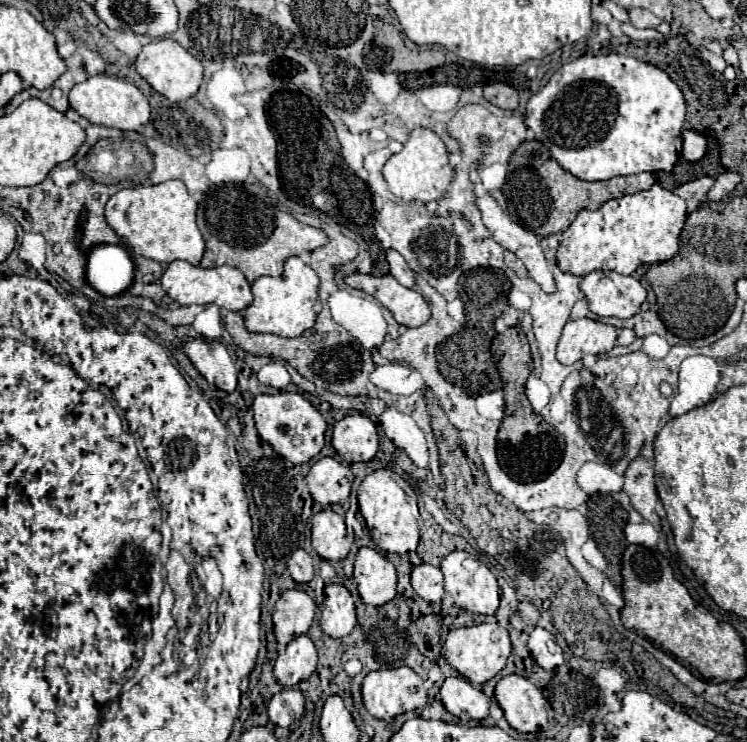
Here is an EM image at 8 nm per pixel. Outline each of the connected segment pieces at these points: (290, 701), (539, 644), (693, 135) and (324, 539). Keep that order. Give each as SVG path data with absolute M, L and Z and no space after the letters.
M286 688L268 702L268 716L276 726L290 726L304 712L304 694L298 688Z
M534 626L534 630L530 632L528 638L528 650L532 652L534 660L544 668L544 670L554 670L560 664L564 664L564 652L562 648L556 644L554 634L550 634L548 630Z
M684 130L682 132L684 138L684 148L682 148L682 158L688 162L698 162L704 158L706 150L708 150L708 142L706 136L696 132L696 130Z
M332 508L320 510L312 516L312 546L324 560L344 560L350 552L346 540L346 524Z

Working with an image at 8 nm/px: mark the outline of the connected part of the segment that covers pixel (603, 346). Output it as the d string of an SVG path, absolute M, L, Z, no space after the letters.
M590 318L570 320L558 342L558 360L574 364L586 354L604 354L616 346L616 328L612 324L596 322Z

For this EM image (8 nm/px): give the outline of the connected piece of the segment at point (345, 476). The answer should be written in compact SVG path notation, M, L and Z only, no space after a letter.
M334 458L316 460L306 476L306 484L314 502L320 502L324 506L344 502L350 496L352 482L352 470Z

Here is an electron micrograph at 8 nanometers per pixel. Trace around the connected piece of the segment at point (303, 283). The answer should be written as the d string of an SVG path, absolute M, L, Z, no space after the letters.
M292 256L286 260L282 276L278 278L262 276L252 284L254 302L246 308L244 324L250 332L268 332L268 334L286 336L286 338L300 336L308 328L312 328L316 322L314 306L318 300L318 290L320 290L318 274L308 264L304 264L300 258Z

